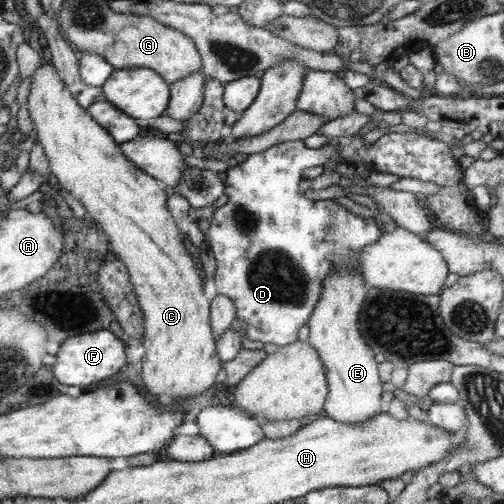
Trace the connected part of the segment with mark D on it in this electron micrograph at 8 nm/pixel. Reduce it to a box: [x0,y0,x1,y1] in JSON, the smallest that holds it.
[205,141,384,345]

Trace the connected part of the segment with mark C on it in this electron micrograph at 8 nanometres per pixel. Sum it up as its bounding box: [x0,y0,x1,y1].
[26,58,222,405]

